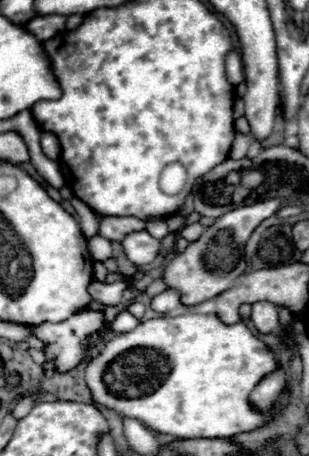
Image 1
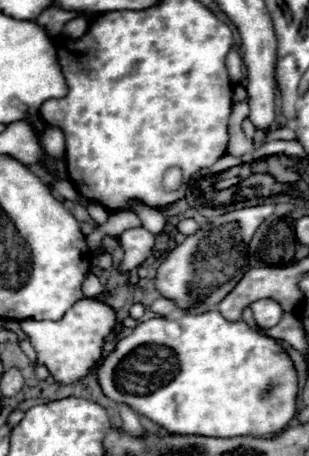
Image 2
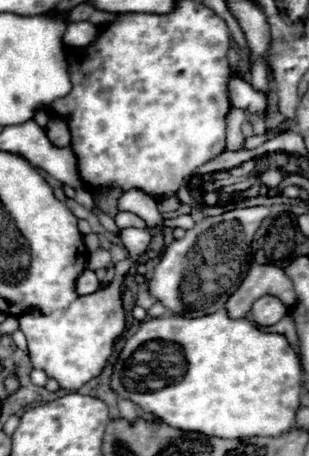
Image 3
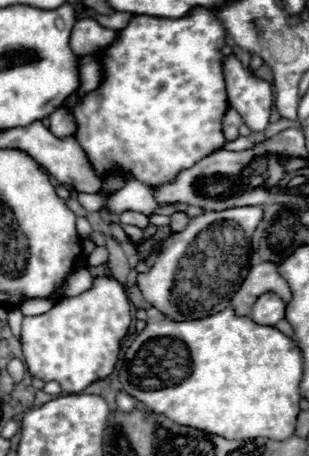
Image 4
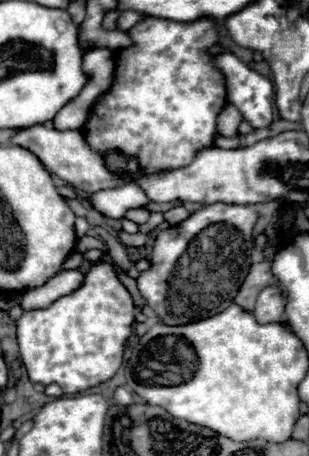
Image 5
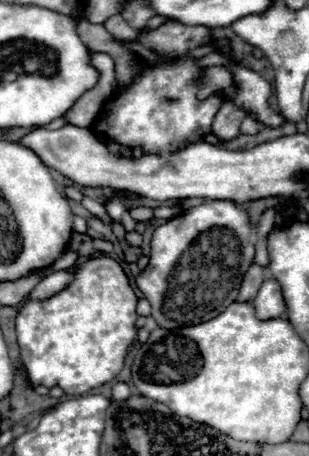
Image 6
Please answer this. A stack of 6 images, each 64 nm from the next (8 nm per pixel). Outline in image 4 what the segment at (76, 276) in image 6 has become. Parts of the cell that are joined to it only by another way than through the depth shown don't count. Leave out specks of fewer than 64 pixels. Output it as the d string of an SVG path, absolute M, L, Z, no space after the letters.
M96 276L90 290L74 298L58 300L54 308L48 310L46 314L24 316L20 344L22 344L24 360L28 364L28 372L34 378L40 378L44 382L56 380L66 394L78 394L92 382L102 380L114 372L120 356L120 340L128 334L130 322L132 322L132 312L130 312L130 302L124 292L124 286L110 276Z

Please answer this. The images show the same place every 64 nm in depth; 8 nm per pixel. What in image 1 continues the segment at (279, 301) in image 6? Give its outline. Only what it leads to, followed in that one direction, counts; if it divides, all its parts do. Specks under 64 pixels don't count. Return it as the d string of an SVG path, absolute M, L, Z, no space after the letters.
M256 302L252 304L252 322L260 334L270 334L280 326L278 306L272 302Z

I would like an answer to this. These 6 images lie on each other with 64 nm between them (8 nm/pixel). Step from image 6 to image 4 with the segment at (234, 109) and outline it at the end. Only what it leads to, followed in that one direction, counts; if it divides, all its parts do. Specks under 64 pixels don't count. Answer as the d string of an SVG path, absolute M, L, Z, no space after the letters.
M228 108L226 114L224 114L224 120L222 120L222 130L224 130L226 140L234 140L238 136L238 126L240 124L242 124L240 114L234 108Z

